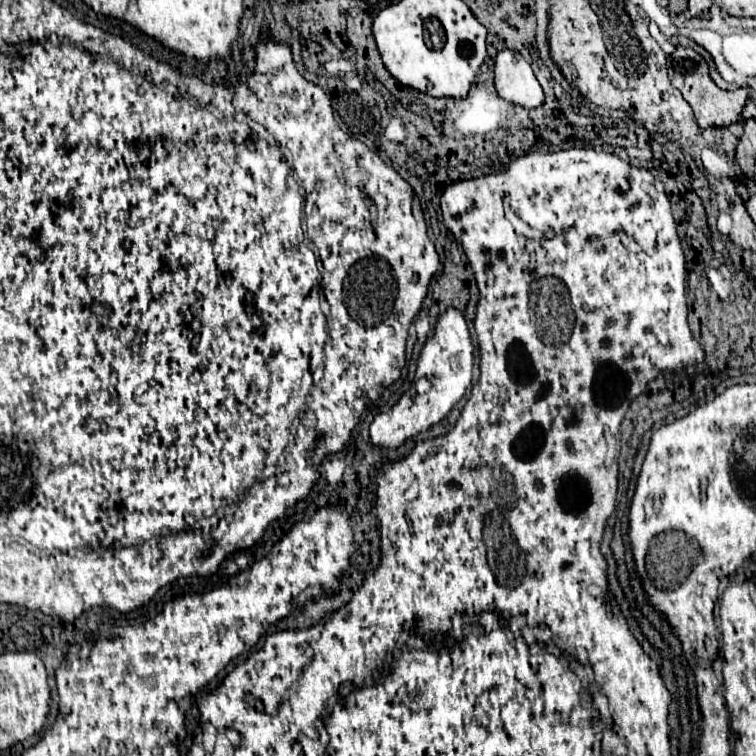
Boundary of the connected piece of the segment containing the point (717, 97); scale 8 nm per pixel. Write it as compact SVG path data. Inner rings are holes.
M676 47L676 51L670 55L670 63L668 63L668 75L670 75L670 83L682 91L684 99L690 103L690 107L694 109L696 121L702 129L706 127L730 127L732 123L736 123L742 115L742 109L749 99L746 89L736 89L736 91L724 91L720 89L708 73L708 65L704 61L702 55L698 55L694 49L690 47Z

